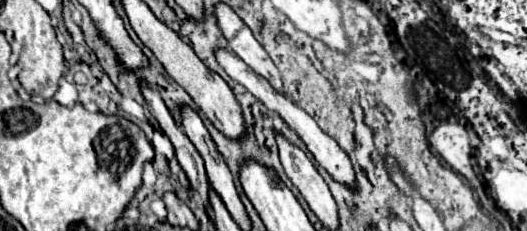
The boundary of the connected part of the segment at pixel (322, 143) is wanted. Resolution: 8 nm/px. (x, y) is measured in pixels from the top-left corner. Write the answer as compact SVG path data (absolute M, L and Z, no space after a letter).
M219 50L219 52L217 52L217 60L219 60L219 64L223 66L223 70L225 70L233 80L237 80L239 84L243 84L259 102L263 102L271 112L277 112L277 114L287 122L287 126L297 132L297 136L305 142L307 150L313 154L313 158L317 160L317 164L323 166L323 168L331 174L331 178L333 178L335 182L347 186L351 192L357 192L357 190L359 190L359 186L357 186L357 176L355 176L355 170L353 170L353 166L351 166L351 160L349 160L347 152L341 150L339 144L337 144L329 134L325 134L325 132L317 126L317 122L315 122L307 112L303 112L303 110L301 110L297 104L293 104L287 96L279 94L263 76L255 74L241 58L237 58L233 52L229 52L229 50Z

